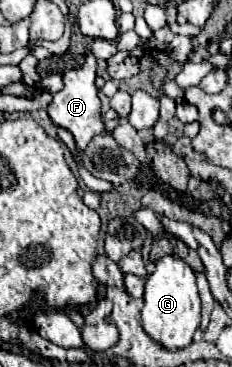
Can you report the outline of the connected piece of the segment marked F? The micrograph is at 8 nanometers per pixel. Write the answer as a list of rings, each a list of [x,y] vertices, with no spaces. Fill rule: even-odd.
[[[91,50],[85,54],[85,62],[79,68],[71,68],[63,74],[63,90],[53,94],[51,104],[47,106],[49,118],[55,126],[61,126],[69,130],[75,138],[75,144],[79,150],[83,150],[93,136],[103,134],[103,116],[101,116],[101,102],[97,98],[97,88],[95,88],[95,56]]]

